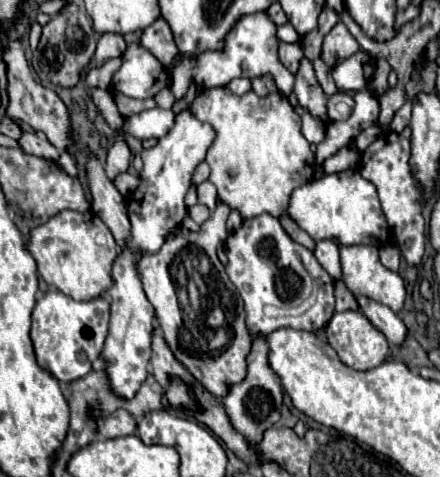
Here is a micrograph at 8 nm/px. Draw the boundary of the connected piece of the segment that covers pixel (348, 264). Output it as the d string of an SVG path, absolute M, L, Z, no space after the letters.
M340 246L340 264L342 264L342 280L352 294L356 294L358 290L360 296L372 298L376 302L384 302L394 312L402 310L406 298L404 282L396 272L382 266L376 246Z

